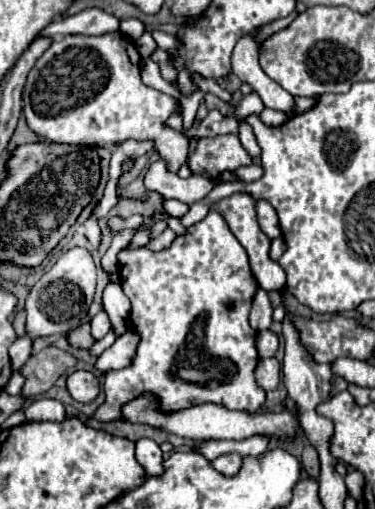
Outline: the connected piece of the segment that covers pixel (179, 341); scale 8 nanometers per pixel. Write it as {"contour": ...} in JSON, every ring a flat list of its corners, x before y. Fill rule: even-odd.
{"contour":[[209,210,207,218,203,218,201,222,193,224,191,228,187,228,185,234,177,236,171,244,171,248,167,250,161,250,161,252,151,252,147,248,137,248,137,250,125,250,125,252,119,252,119,272,121,272,121,286,123,286,123,292,127,294,127,298,131,300,131,314,129,314,129,322,131,322,131,328,139,334,139,346,137,346,137,356,133,360,133,364,125,370,109,370,107,376,105,376,105,384,103,384,103,390,107,394,107,400,105,404,95,412,95,418,103,420,103,422,109,422,109,420,121,420,121,406,129,400,133,400,135,396,143,394,143,392,153,392,155,398,159,400,159,406,163,410,179,410,179,408,187,408,187,406,193,406,193,404,205,404,205,402,215,402,215,404,223,404,225,408,231,408,231,410,249,410,249,412,257,412,263,402,265,402,265,392,255,384,255,378,253,378,253,370,259,362,259,356,257,356,257,348,255,348,255,330,249,326,249,310,251,310,251,304,253,304,253,298,259,290,259,284,255,280,255,276,251,274,251,268,249,268,249,258,247,258,247,252,245,248,239,244,239,240,233,236,233,232,229,230,227,222,223,220,223,216,217,212,217,210],[227,304,233,304,231,310,227,310],[211,360,211,364,223,360,223,382,221,380,215,380,215,378,209,378,209,376,199,376,201,370,205,370,205,364]]}

